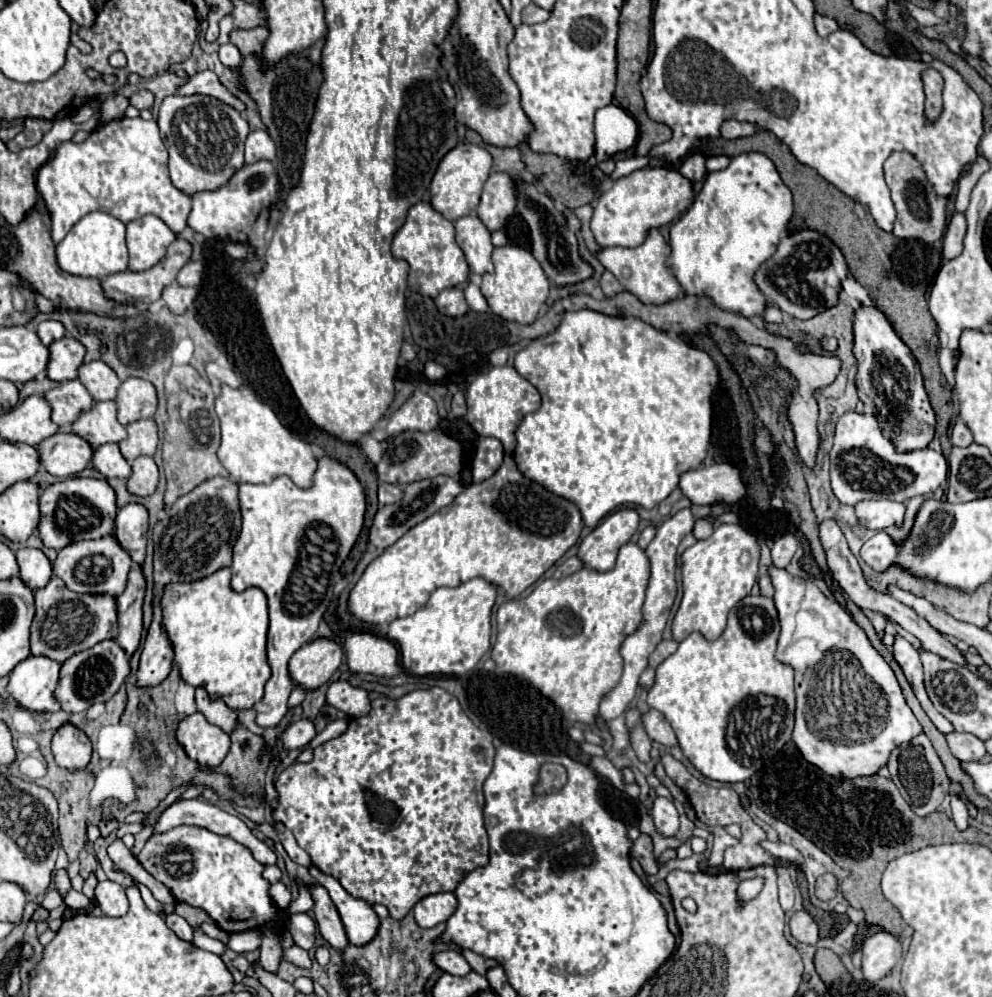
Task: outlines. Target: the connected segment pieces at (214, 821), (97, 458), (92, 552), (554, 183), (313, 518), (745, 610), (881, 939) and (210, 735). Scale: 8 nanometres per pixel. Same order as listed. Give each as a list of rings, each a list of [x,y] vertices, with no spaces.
[[[191,799],[191,801],[173,803],[169,809],[163,811],[163,815],[159,817],[159,821],[155,823],[155,833],[163,833],[163,831],[169,831],[169,829],[179,827],[179,825],[197,825],[197,827],[205,827],[205,829],[209,829],[209,831],[213,831],[213,833],[217,833],[217,835],[231,837],[233,841],[245,845],[245,847],[251,851],[251,855],[253,855],[257,861],[261,861],[261,865],[275,865],[275,861],[277,861],[277,857],[275,857],[275,853],[271,851],[271,847],[265,845],[263,841],[259,841],[259,839],[251,833],[251,829],[249,829],[239,817],[229,815],[229,813],[225,813],[225,811],[221,811],[221,809],[217,809],[217,807],[209,805],[209,803],[205,803],[205,801]]]
[[[105,443],[93,451],[91,465],[103,473],[105,477],[129,477],[131,465],[121,455],[121,449],[117,443]]]
[[[109,535],[95,541],[77,541],[63,547],[53,563],[53,573],[65,581],[65,585],[75,593],[91,595],[121,595],[127,587],[127,573],[131,567],[129,553],[119,545],[119,541]]]
[[[527,143],[519,145],[527,171],[533,173],[545,187],[545,191],[563,207],[575,209],[579,205],[591,203],[595,197],[585,181],[577,181],[569,171],[567,161],[557,155],[541,155],[529,149]]]
[[[327,455],[319,457],[319,467],[313,477],[311,489],[299,489],[295,487],[289,477],[277,477],[269,485],[239,485],[241,495],[241,517],[243,527],[239,541],[233,547],[233,565],[231,565],[231,589],[237,593],[243,593],[251,587],[261,589],[267,595],[269,601],[269,635],[267,635],[267,657],[271,665],[271,679],[265,685],[265,697],[263,705],[265,711],[257,715],[257,723],[261,727],[273,727],[277,725],[283,715],[287,713],[287,699],[293,689],[293,679],[289,675],[289,657],[311,641],[315,635],[327,607],[333,595],[333,587],[337,579],[341,579],[341,565],[349,557],[361,527],[363,527],[363,515],[365,515],[365,493],[353,471],[349,471],[343,463],[337,459],[331,459]]]
[[[747,595],[731,609],[727,627],[719,639],[707,641],[701,633],[691,633],[679,643],[679,649],[657,667],[655,685],[647,695],[647,703],[665,715],[687,759],[709,779],[723,783],[747,781],[769,759],[773,759],[773,755],[777,755],[787,741],[791,741],[795,713],[795,671],[775,659],[777,637],[779,619],[773,599],[763,595]]]
[[[879,931],[863,941],[863,977],[879,981],[887,977],[901,959],[901,943],[891,933]]]
[[[199,711],[187,715],[177,725],[177,741],[191,761],[197,761],[201,767],[215,767],[223,761],[229,751],[229,735],[211,725]]]

